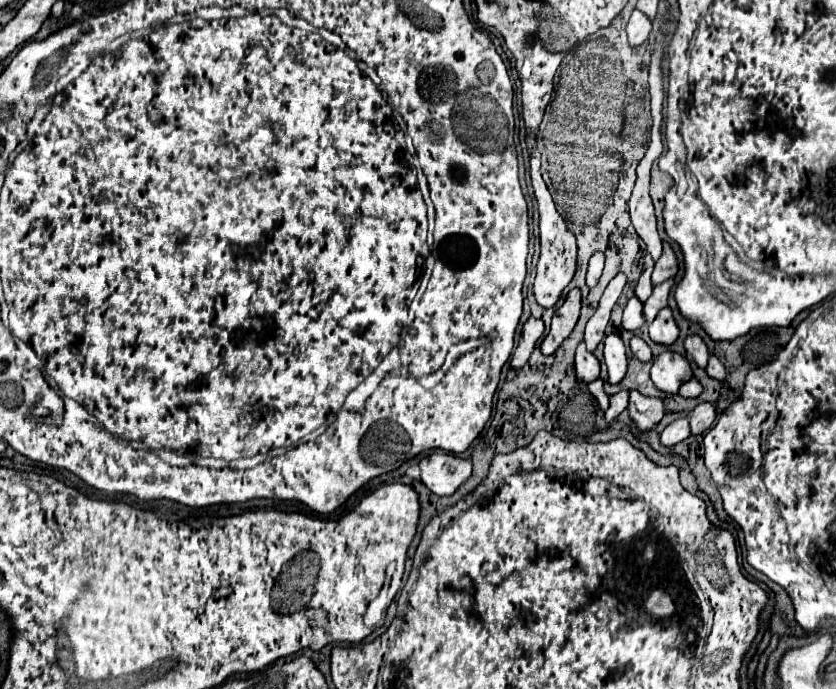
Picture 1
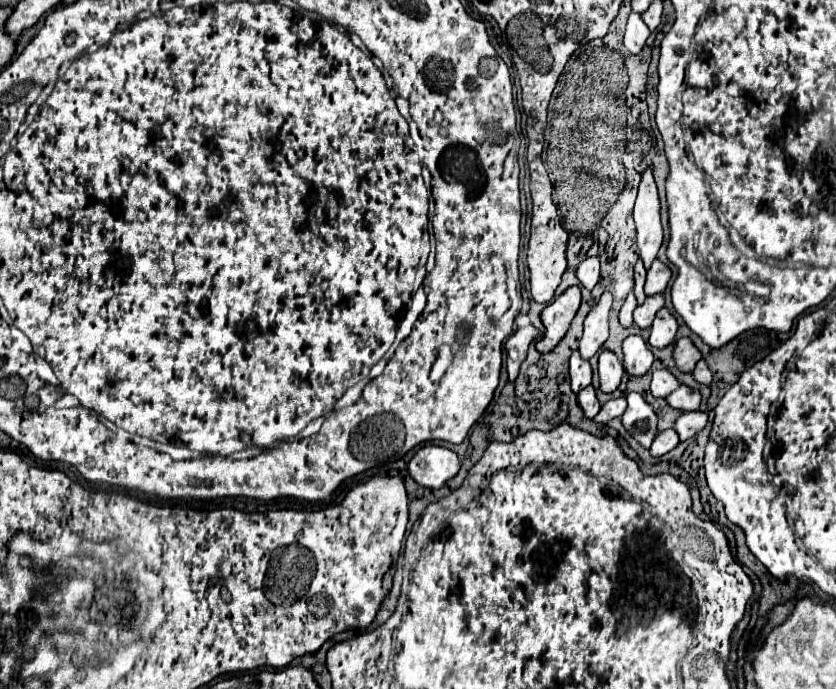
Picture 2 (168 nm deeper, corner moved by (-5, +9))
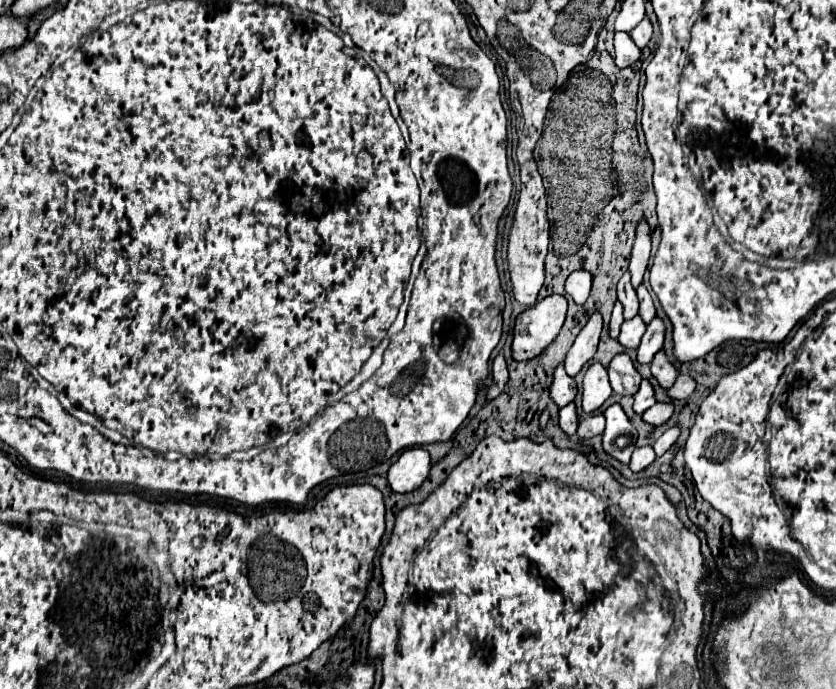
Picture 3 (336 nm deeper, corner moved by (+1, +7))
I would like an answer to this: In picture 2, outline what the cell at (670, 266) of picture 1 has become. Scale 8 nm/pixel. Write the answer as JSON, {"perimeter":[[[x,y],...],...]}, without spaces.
{"perimeter":[[[656,259],[656,261],[652,263],[652,267],[648,269],[648,279],[646,279],[646,287],[644,287],[646,295],[662,293],[662,291],[666,289],[666,285],[668,285],[670,277],[672,277],[670,267],[664,265],[660,259]]]}

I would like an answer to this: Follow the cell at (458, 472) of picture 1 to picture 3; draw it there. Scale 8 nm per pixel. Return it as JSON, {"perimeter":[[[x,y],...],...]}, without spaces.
{"perimeter":[[[420,447],[406,449],[388,469],[388,485],[396,493],[410,493],[418,489],[430,471],[430,455]]]}

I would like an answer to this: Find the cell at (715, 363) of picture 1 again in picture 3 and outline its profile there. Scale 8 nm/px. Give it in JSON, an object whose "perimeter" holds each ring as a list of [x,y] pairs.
{"perimeter":[[[678,375],[676,383],[666,393],[668,393],[668,397],[672,401],[680,401],[680,399],[688,399],[692,395],[694,387],[696,387],[696,383],[694,383],[694,379],[690,375]]]}

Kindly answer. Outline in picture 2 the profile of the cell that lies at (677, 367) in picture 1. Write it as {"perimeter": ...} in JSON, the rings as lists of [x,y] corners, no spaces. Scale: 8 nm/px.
{"perimeter":[[[656,369],[654,371],[652,387],[650,387],[654,397],[668,397],[678,387],[680,387],[680,381],[678,381],[678,377],[674,377],[674,373],[670,369]]]}

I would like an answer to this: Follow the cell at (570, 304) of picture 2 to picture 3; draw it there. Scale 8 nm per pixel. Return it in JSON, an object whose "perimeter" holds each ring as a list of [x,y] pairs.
{"perimeter":[[[548,295],[516,317],[512,359],[528,361],[540,355],[558,335],[566,319],[566,297]]]}

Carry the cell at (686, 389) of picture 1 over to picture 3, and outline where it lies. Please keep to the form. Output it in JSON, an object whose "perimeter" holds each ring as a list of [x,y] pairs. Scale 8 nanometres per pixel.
{"perimeter":[[[656,403],[656,405],[652,405],[648,411],[644,411],[642,421],[658,427],[658,425],[664,425],[664,423],[672,417],[672,413],[674,413],[672,403]]]}

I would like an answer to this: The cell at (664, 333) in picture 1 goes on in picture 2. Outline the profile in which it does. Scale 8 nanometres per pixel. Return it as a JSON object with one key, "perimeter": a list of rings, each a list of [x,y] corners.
{"perimeter":[[[662,307],[656,317],[654,317],[654,323],[650,327],[650,345],[652,347],[666,347],[674,341],[676,337],[676,331],[678,331],[678,323],[674,319],[674,315]]]}

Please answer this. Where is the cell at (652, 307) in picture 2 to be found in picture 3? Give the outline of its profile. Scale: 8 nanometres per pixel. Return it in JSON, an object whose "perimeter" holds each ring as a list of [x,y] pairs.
{"perimeter":[[[636,315],[634,319],[622,323],[622,329],[620,329],[620,335],[618,335],[618,343],[624,345],[626,349],[638,349],[644,331],[646,331],[646,325],[640,319],[640,315]]]}

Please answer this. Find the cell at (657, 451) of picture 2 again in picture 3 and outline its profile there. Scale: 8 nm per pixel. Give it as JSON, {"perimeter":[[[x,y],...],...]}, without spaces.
{"perimeter":[[[638,447],[638,449],[632,453],[632,459],[630,459],[628,467],[630,467],[634,473],[640,473],[640,471],[646,469],[654,459],[656,459],[656,455],[652,453],[650,447]]]}

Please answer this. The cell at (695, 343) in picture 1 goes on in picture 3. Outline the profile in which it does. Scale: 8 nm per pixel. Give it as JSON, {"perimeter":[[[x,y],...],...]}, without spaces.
{"perimeter":[[[658,351],[650,363],[650,371],[652,371],[652,377],[656,377],[658,385],[662,389],[670,389],[678,377],[678,371],[674,369],[674,365],[666,359],[664,351]]]}

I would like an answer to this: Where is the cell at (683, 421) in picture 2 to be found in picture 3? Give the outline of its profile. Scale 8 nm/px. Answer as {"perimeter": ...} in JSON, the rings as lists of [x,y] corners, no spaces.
{"perimeter":[[[670,427],[670,429],[666,429],[666,431],[654,441],[652,449],[654,449],[656,457],[662,457],[662,455],[674,445],[674,441],[678,439],[678,435],[680,435],[680,429],[678,429],[678,427]]]}

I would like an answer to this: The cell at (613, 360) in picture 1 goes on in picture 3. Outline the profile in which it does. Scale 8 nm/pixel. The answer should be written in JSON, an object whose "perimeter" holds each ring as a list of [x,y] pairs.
{"perimeter":[[[592,363],[584,375],[582,387],[582,411],[596,411],[608,397],[612,395],[612,387],[608,381],[608,373],[600,363]]]}

